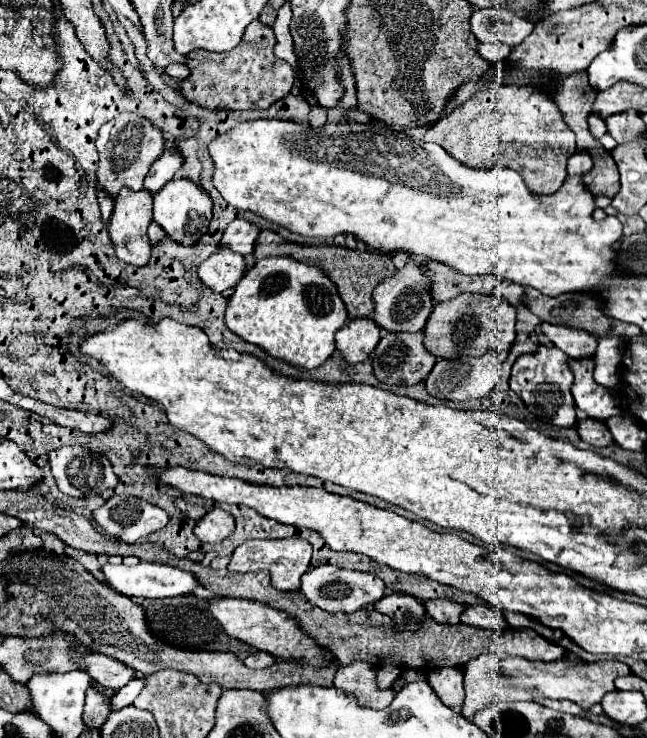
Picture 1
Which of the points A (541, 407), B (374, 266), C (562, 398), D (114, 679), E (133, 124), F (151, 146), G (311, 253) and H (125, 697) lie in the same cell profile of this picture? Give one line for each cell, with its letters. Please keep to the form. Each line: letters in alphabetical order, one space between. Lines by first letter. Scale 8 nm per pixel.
A C
B G
D
E F
H

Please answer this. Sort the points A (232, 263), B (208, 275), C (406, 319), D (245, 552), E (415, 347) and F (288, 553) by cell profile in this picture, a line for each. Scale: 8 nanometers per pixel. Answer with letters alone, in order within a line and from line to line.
A B
C
D F
E

